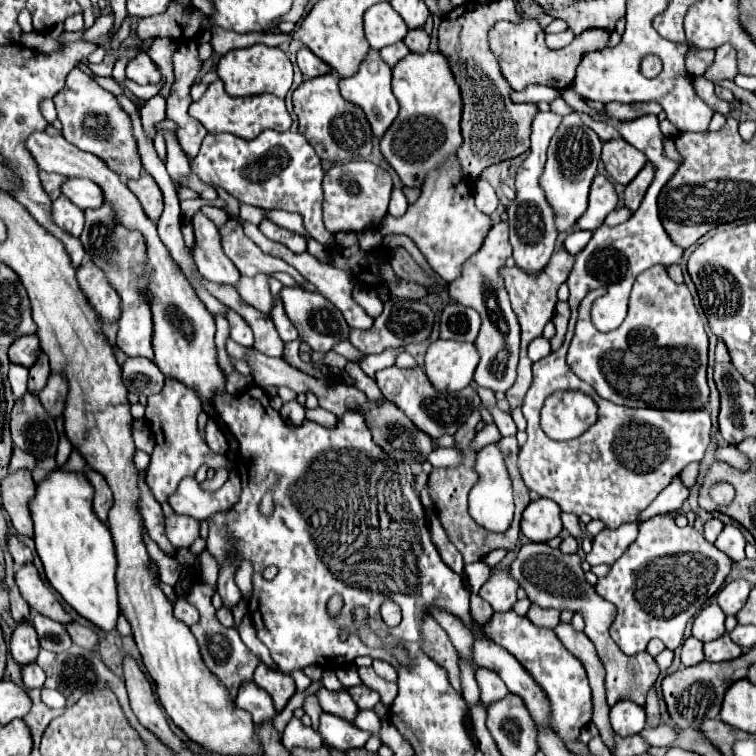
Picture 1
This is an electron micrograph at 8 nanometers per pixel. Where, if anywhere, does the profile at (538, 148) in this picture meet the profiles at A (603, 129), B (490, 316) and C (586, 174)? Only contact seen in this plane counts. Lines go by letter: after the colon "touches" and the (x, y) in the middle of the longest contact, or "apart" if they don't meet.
A: apart
B: touches (508, 238)
C: touches (540, 175)

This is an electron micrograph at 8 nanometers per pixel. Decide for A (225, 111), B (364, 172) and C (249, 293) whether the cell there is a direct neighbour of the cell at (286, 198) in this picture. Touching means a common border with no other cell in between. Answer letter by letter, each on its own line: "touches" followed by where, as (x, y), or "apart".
A: touches (249, 138)
B: touches (322, 207)
C: apart

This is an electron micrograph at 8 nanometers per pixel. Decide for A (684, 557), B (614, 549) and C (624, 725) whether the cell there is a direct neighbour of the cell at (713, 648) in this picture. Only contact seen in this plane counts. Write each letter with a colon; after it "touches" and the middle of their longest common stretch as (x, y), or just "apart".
A: apart
B: apart
C: apart

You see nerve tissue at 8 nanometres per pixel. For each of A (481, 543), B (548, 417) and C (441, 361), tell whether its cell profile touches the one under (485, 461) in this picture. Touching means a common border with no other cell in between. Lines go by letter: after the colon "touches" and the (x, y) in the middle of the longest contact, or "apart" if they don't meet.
A: touches (502, 456)
B: apart
C: apart

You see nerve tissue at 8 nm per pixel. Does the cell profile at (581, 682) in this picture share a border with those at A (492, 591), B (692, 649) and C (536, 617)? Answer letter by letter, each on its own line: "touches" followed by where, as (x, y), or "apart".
A: touches (504, 611)
B: apart
C: touches (537, 625)

